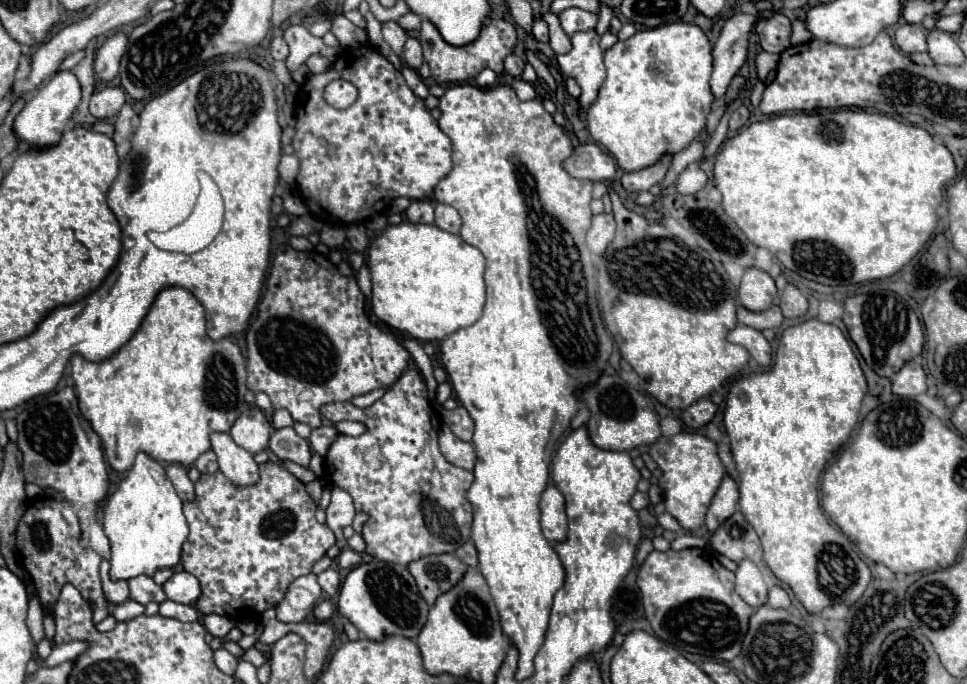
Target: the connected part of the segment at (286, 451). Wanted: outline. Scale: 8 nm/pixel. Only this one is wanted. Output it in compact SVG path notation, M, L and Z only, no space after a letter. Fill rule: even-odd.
M282 427L282 429L274 429L270 435L270 451L284 461L292 461L298 463L302 467L310 465L310 445L306 439L298 437L294 427Z

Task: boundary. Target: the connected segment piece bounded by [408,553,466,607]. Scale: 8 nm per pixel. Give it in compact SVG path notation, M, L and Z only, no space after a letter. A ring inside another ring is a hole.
M454 553L426 555L408 565L408 571L416 579L418 591L424 601L432 607L440 593L446 593L460 581L466 565Z

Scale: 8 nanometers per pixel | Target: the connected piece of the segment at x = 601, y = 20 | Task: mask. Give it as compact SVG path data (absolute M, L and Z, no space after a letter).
M602 5L602 7L600 7L600 13L598 13L598 25L596 25L598 35L602 35L602 33L608 31L610 19L612 19L612 9L610 9L608 5Z

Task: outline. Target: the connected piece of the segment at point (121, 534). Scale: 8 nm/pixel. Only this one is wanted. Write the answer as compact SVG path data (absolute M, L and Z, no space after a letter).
M138 453L134 465L126 471L116 491L104 501L104 533L112 545L110 577L130 579L136 575L154 575L160 567L176 567L180 549L188 537L188 523L182 515L182 501L166 477L164 465L146 453Z

